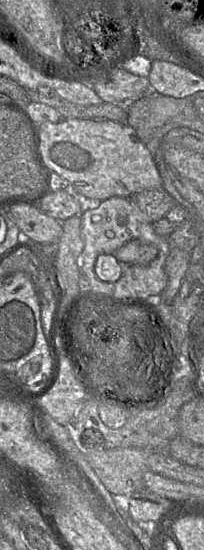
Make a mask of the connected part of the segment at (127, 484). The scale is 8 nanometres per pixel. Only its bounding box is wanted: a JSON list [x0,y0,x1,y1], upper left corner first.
[82,429,166,497]

